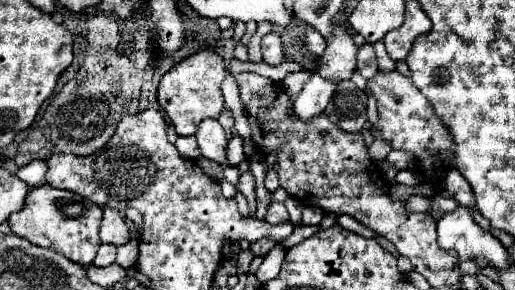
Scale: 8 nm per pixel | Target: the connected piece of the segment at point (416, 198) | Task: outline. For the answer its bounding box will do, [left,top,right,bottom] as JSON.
[404,194,430,212]

